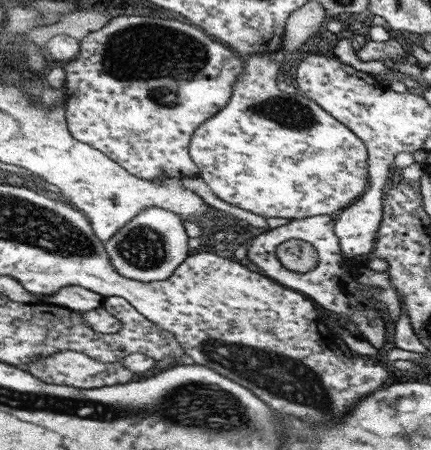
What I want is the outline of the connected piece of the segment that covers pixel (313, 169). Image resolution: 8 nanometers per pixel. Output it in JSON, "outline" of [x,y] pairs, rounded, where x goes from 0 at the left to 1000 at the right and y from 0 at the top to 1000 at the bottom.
{"outline":[[[615,120],[580,122],[571,131],[571,144],[561,151],[557,169],[548,173],[548,182],[538,184],[534,196],[534,216],[501,253],[485,260],[483,267],[459,278],[436,316],[436,344],[450,367],[455,367],[459,384],[469,402],[487,418],[487,424],[510,447],[543,456],[552,464],[580,469],[603,478],[603,482],[650,482],[650,487],[687,489],[705,487],[708,482],[763,478],[775,473],[782,464],[796,464],[812,456],[826,438],[835,436],[854,411],[854,367],[852,367],[852,336],[847,322],[812,291],[800,278],[780,269],[770,258],[761,256],[740,233],[733,233],[722,220],[696,211],[694,207],[664,209],[640,196],[640,180],[636,178],[645,162],[645,138],[631,136],[617,127]]]}

